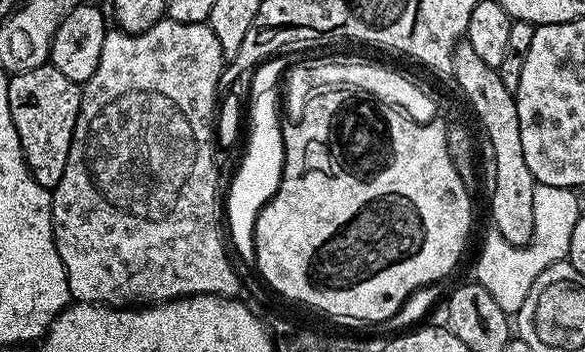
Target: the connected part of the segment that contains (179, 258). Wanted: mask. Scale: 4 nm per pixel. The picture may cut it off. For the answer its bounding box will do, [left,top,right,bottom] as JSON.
[51,16,241,308]

